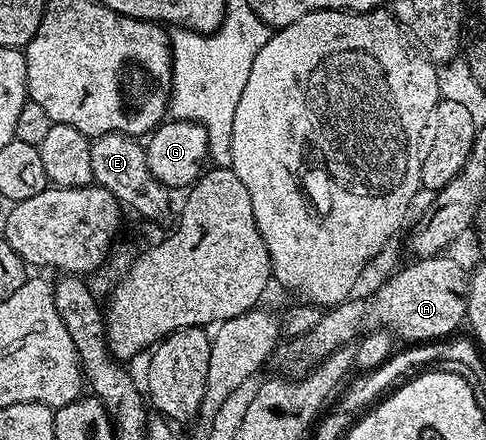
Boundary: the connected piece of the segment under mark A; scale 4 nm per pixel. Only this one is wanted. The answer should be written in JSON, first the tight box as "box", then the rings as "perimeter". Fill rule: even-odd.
{"box":[273,253,468,377],"perimeter":[[[442,253],[440,255],[433,255],[431,258],[423,258],[412,260],[413,263],[409,264],[407,267],[403,268],[401,271],[397,272],[395,275],[391,276],[381,287],[377,288],[371,295],[357,299],[358,297],[350,297],[344,302],[337,304],[333,308],[328,308],[320,317],[319,322],[315,325],[314,329],[311,329],[310,332],[292,336],[287,343],[282,342],[274,354],[273,361],[279,365],[280,371],[282,374],[291,376],[291,377],[300,377],[308,372],[311,368],[317,366],[325,359],[326,356],[330,353],[335,352],[341,346],[346,346],[352,344],[359,334],[368,333],[373,330],[386,330],[389,333],[393,334],[398,340],[403,339],[405,343],[429,343],[432,341],[437,341],[440,339],[448,338],[452,336],[456,331],[454,331],[460,324],[464,324],[466,320],[466,297],[468,295],[468,272],[464,271],[462,265],[455,259],[451,258],[450,254]]]}

